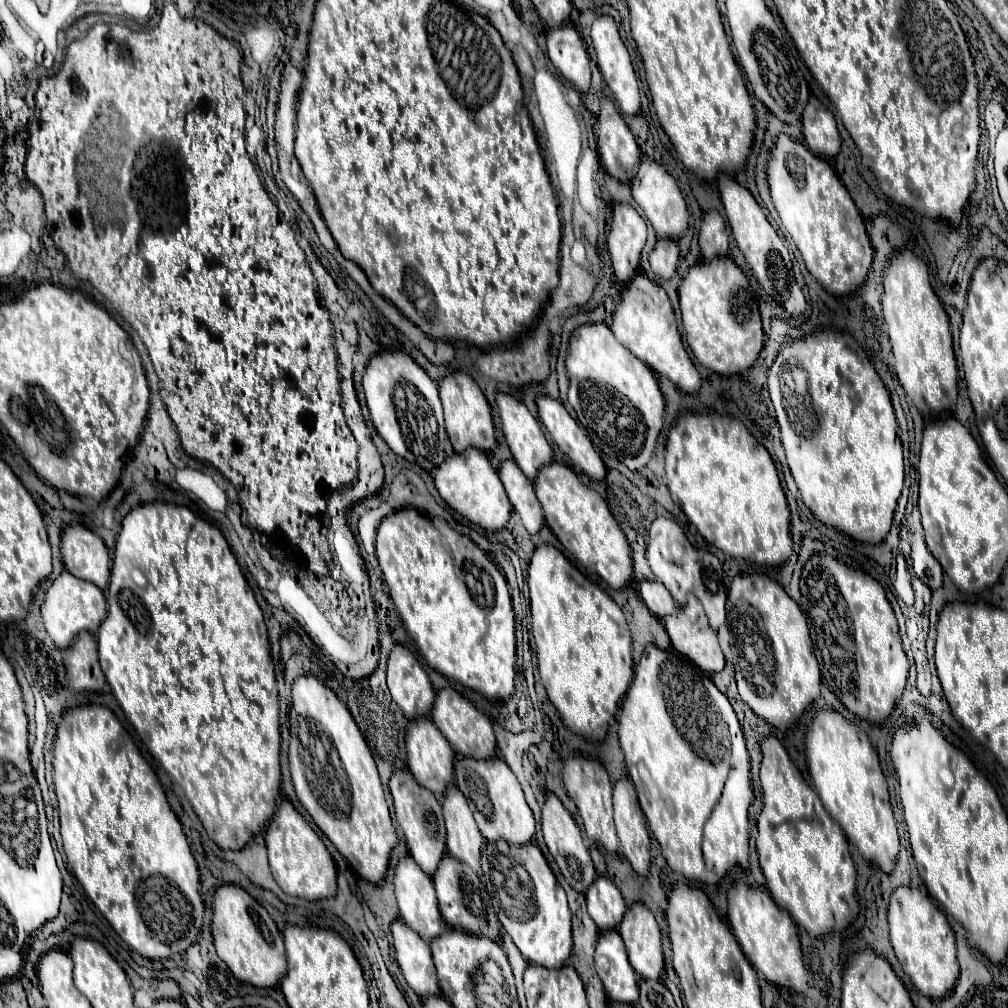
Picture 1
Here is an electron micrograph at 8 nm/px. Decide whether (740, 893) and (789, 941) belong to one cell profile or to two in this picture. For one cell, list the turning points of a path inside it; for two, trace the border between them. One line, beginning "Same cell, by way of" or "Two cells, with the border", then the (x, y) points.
Same cell, by way of (750, 912), (767, 921)

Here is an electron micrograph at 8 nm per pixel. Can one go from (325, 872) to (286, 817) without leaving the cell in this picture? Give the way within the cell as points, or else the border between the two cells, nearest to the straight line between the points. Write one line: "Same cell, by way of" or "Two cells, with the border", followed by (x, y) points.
Same cell, by way of (319, 850)

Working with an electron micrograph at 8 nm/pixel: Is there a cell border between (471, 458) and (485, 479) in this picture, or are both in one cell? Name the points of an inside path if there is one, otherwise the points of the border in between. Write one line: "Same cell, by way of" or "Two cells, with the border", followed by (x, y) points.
Same cell, by way of (475, 469)

